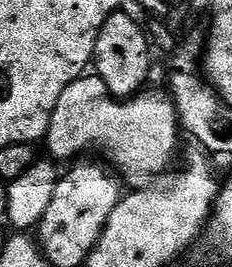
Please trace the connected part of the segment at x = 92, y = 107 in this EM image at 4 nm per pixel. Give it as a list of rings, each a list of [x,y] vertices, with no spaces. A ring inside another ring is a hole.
[[[99,75],[80,76],[67,87],[61,98],[57,98],[45,137],[46,155],[56,161],[74,161],[79,158],[74,156],[82,152],[100,152],[104,156],[102,159],[131,186],[143,186],[162,177],[172,167],[170,164],[179,148],[179,115],[166,95],[143,95],[116,98]]]

